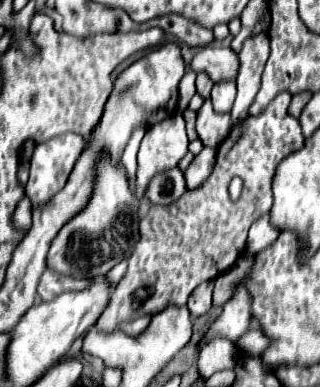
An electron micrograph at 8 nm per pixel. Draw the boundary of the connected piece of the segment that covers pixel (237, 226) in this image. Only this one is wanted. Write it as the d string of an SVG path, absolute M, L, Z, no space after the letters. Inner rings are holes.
M278 94L270 106L264 110L264 114L256 118L246 118L244 122L232 126L228 138L220 144L216 152L216 166L204 186L200 190L192 190L192 194L184 194L178 202L172 206L150 206L148 212L142 216L140 222L140 242L136 244L136 250L130 256L128 272L112 292L108 300L108 308L102 312L98 318L96 326L98 330L116 330L118 324L136 320L140 316L150 316L158 310L162 310L166 304L186 306L188 296L194 292L194 288L202 282L210 282L228 268L234 266L238 256L246 248L246 236L248 228L252 226L254 220L260 216L268 214L272 208L272 176L280 164L282 158L288 154L300 150L304 146L304 136L300 130L300 122L288 114L288 104L290 104L290 94ZM238 176L244 182L242 194L236 202L230 200L228 196L228 186L230 180Z

